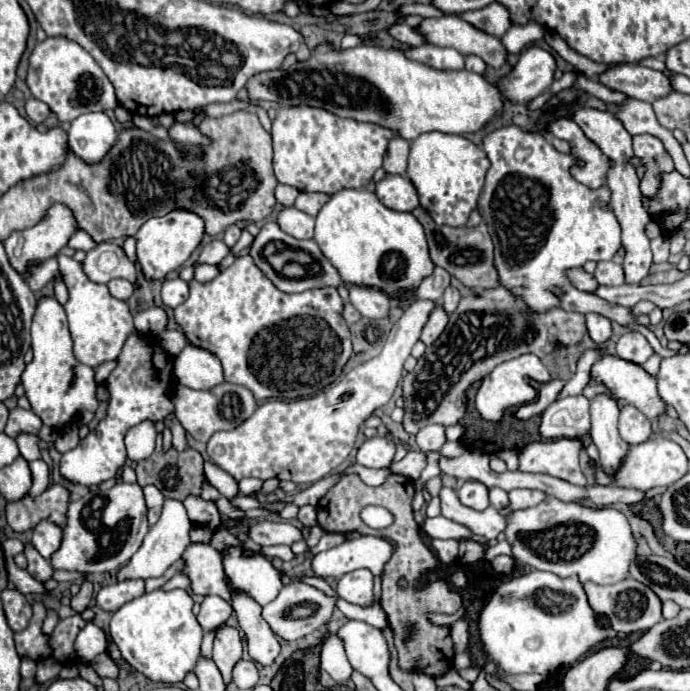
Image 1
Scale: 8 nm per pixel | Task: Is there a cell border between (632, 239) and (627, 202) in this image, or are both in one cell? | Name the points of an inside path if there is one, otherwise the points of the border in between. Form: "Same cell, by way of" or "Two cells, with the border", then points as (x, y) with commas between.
Same cell, by way of (635, 222)

